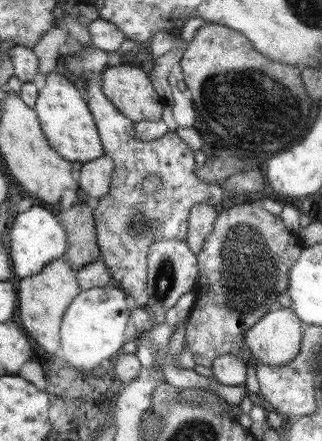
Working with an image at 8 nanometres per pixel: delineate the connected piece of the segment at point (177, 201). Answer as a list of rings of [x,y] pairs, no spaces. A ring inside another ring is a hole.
[[[85,79],[88,108],[91,110],[96,129],[99,131],[100,141],[104,143],[105,156],[114,161],[114,171],[111,187],[105,196],[97,200],[97,206],[92,211],[96,218],[97,245],[101,249],[101,258],[110,276],[111,282],[117,283],[124,293],[134,301],[138,307],[143,307],[148,303],[147,293],[147,262],[149,255],[149,245],[155,241],[185,241],[187,237],[187,219],[191,206],[195,203],[205,203],[219,207],[221,205],[221,187],[216,183],[204,183],[196,178],[193,163],[193,151],[185,147],[185,143],[175,135],[175,131],[168,130],[159,139],[153,141],[143,141],[136,138],[134,134],[134,123],[119,113],[112,103],[104,96],[102,88],[97,83],[87,84]],[[149,174],[155,174],[160,179],[160,185],[150,195],[145,195],[143,190],[144,179]]]

